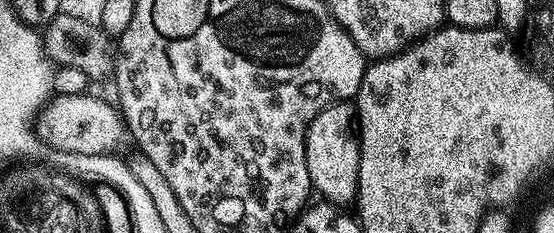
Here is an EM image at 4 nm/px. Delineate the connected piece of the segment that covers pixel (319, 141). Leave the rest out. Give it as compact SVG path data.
M337 102L322 109L310 122L306 134L306 170L310 170L312 187L321 192L327 203L348 206L356 199L358 190L358 166L360 165L360 141L358 117L352 102Z

